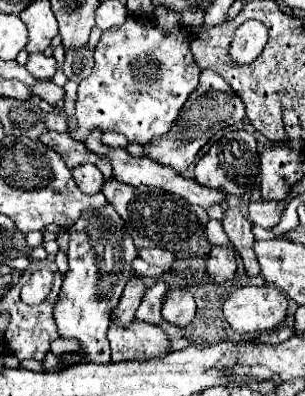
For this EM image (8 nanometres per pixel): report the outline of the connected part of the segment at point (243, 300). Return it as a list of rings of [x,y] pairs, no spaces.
[[[272,284],[240,286],[224,302],[224,316],[236,332],[274,330],[286,316],[288,300]]]

